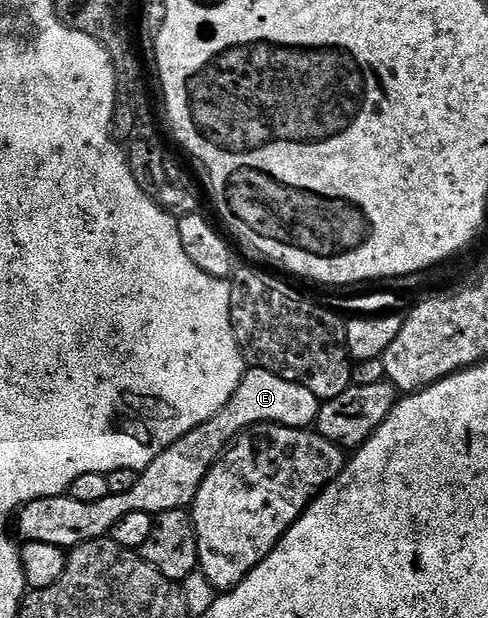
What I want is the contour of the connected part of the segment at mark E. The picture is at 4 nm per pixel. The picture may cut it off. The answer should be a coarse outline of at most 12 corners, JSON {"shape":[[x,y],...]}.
{"shape":[[248,368],[221,412],[97,503],[33,499],[22,540],[70,551],[133,511],[190,506],[243,430],[306,429],[319,397]]}

